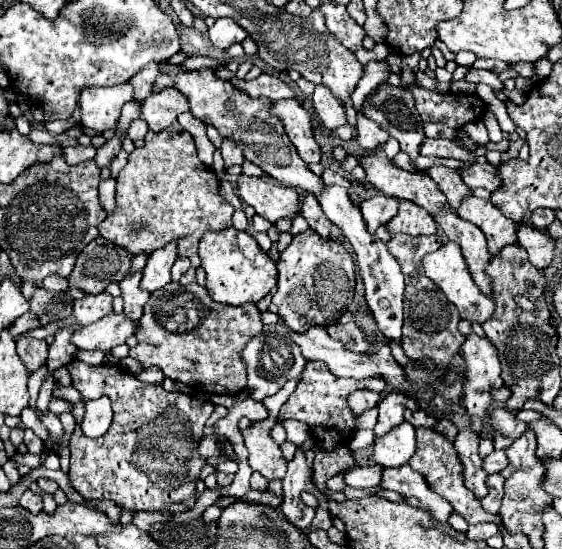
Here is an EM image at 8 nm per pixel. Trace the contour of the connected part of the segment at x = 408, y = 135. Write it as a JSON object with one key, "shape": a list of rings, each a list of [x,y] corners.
{"shape":[[[388,82],[380,84],[376,88],[376,94],[372,100],[366,100],[362,110],[360,110],[366,118],[374,120],[382,130],[388,132],[390,138],[398,140],[400,144],[400,150],[406,152],[410,156],[410,162],[416,164],[416,158],[420,156],[420,146],[424,142],[424,130],[422,130],[422,120],[416,112],[416,106],[414,106],[414,98],[410,96],[410,90],[406,88],[396,88],[396,86],[390,86]]]}

